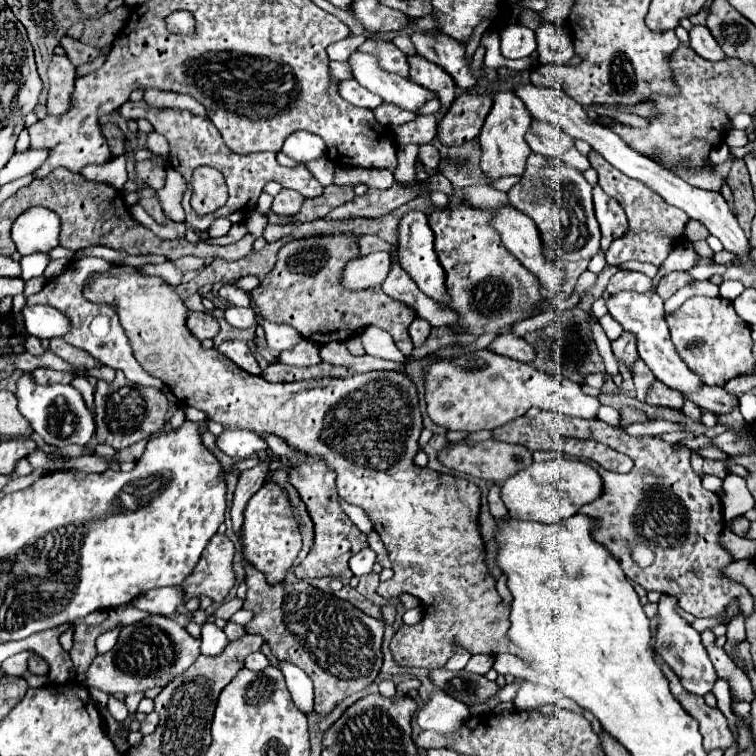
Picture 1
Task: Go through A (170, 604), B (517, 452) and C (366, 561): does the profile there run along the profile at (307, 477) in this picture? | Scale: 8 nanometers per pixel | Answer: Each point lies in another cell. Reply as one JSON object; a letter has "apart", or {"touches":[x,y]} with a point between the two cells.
{"A":"apart","B":"apart","C":{"touches":[351,557]}}

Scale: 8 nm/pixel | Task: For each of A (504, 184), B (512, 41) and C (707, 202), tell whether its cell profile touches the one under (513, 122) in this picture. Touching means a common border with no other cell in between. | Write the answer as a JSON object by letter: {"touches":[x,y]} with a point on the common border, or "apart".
{"A":{"touches":[507,176]},"B":"apart","C":{"touches":[523,103]}}

